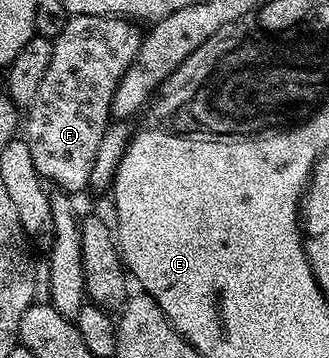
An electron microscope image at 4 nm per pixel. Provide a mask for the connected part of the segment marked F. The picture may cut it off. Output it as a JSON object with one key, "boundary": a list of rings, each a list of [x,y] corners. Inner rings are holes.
{"boundary":[[[71,16],[65,30],[55,37],[49,70],[45,70],[45,78],[37,89],[37,98],[33,98],[31,107],[25,112],[25,139],[33,154],[36,170],[44,181],[52,180],[56,189],[76,194],[90,185],[99,139],[107,131],[112,119],[113,94],[125,70],[129,70],[133,58],[137,58],[137,50],[143,41],[144,33],[141,28],[139,32],[139,28],[138,23],[122,16]]]}

